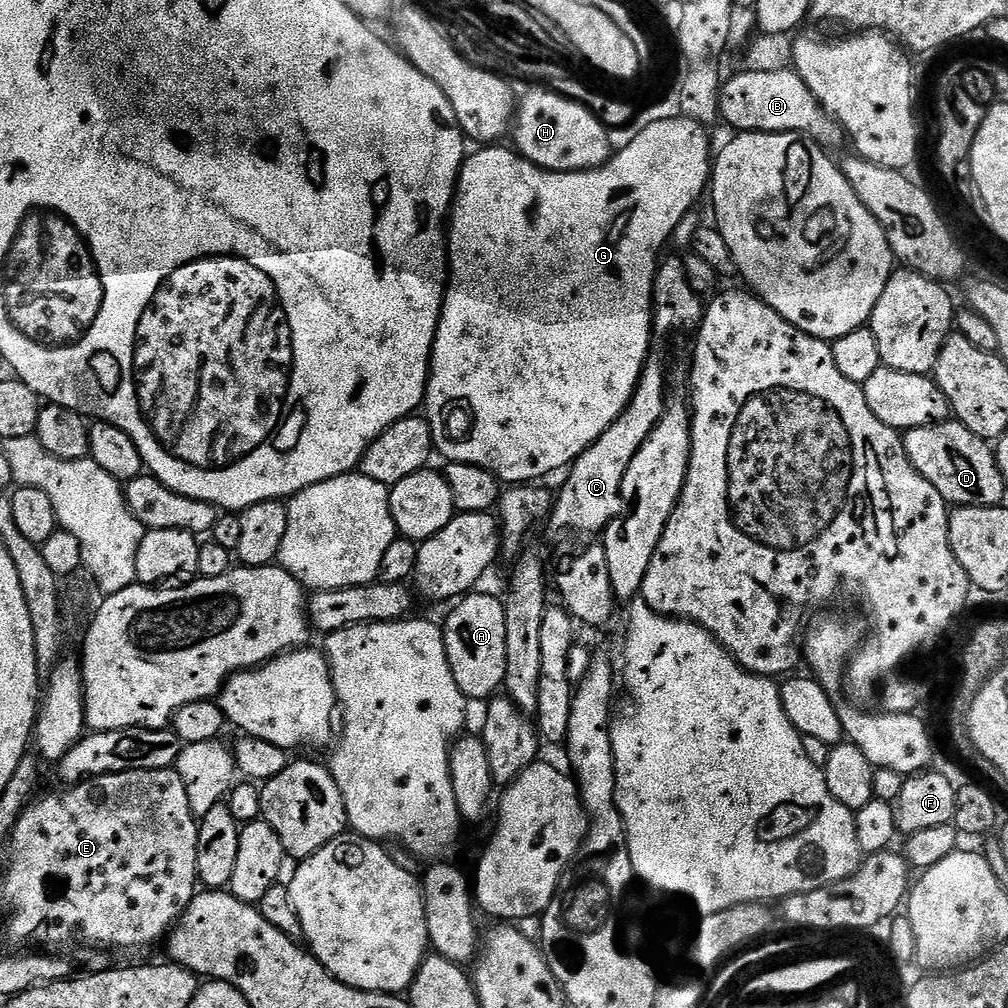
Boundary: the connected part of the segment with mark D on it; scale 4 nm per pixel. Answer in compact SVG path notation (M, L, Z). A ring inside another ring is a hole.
M949 418L943 424L909 428L903 433L908 461L918 470L949 506L995 508L1004 496L1006 481L1002 478L993 445L970 431L965 424Z

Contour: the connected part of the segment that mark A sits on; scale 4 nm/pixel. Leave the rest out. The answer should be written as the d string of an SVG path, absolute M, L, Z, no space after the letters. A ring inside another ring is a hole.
M478 591L465 595L442 627L446 658L458 690L462 690L469 701L487 702L503 689L506 678L506 610L499 595L487 596Z

